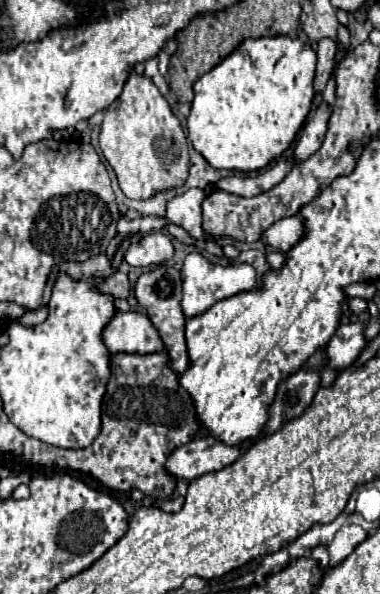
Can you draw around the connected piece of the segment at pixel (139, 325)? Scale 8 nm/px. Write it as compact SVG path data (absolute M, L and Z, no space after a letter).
M118 312L104 328L104 344L112 354L154 354L166 350L148 314L142 312Z

